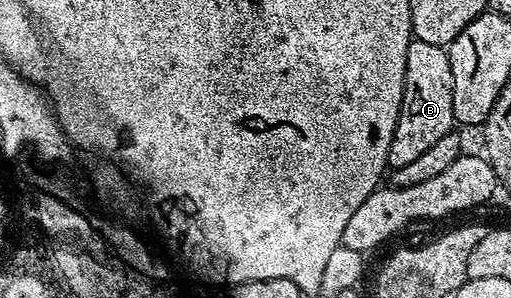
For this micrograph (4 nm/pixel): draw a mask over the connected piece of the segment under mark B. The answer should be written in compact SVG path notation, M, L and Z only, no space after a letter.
M412 39L405 55L405 91L401 95L401 111L397 115L393 143L389 143L388 166L396 169L413 163L413 159L429 151L437 139L455 128L453 71L449 67L446 48Z

